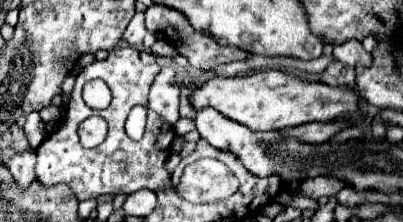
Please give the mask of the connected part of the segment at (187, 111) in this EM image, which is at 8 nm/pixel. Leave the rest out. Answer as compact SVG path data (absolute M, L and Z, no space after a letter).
M184 86L184 88L182 88L182 94L180 94L179 112L181 117L185 117L194 121L196 112L189 104L188 98L190 98L190 94L192 94L192 88Z

